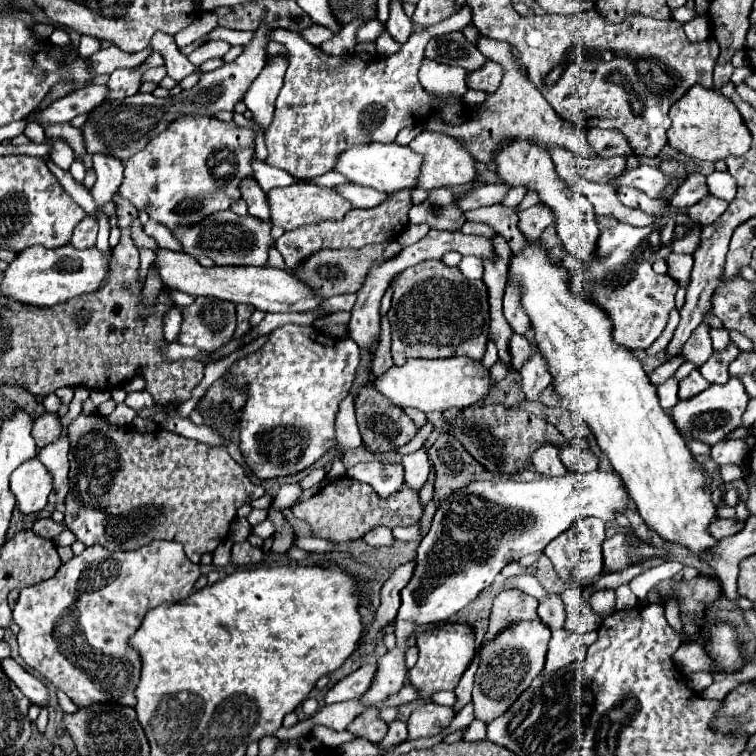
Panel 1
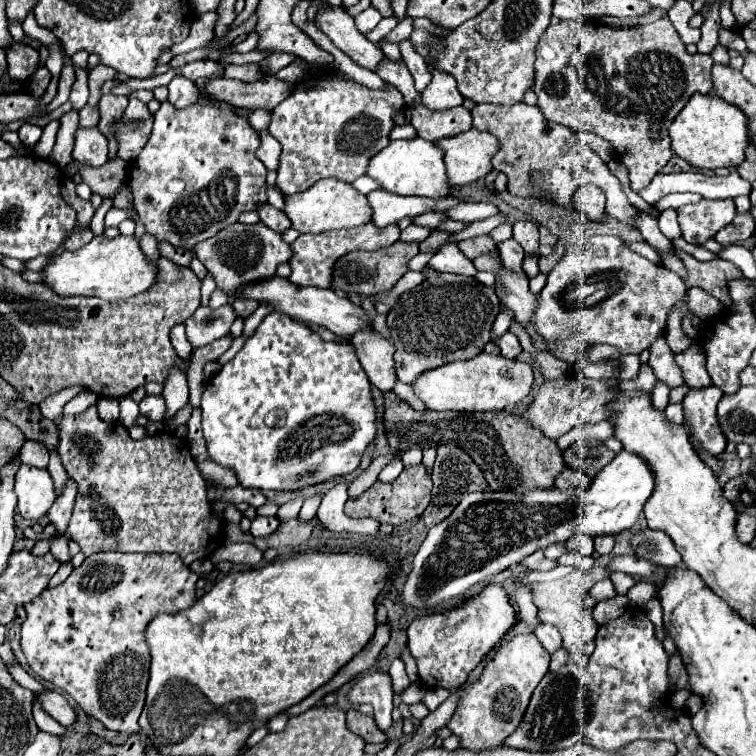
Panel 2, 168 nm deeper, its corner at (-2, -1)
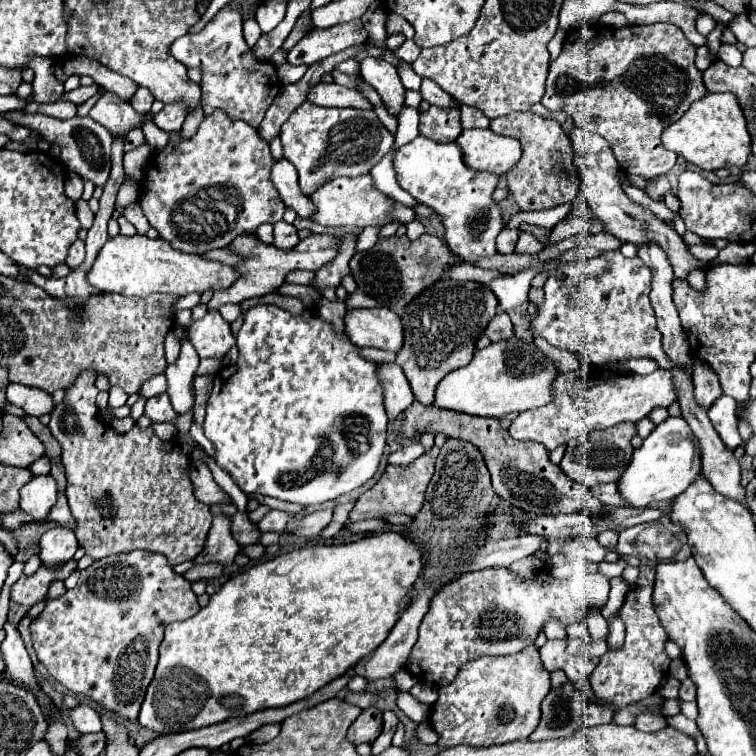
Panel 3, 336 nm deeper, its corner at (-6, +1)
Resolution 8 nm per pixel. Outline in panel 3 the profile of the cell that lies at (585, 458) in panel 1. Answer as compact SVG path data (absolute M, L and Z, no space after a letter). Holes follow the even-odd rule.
M624 422L618 426L612 426L612 430L598 430L588 434L586 438L580 438L576 442L566 444L566 454L560 462L560 470L568 474L568 478L592 488L604 482L618 482L624 470L628 468L632 460L632 436L636 434L636 424L634 422Z

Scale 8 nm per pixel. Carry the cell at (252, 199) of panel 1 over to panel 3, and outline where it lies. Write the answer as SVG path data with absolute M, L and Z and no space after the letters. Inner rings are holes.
M284 220L276 222L276 226L274 226L274 246L280 248L280 250L292 250L296 246L296 242L300 242L298 230Z

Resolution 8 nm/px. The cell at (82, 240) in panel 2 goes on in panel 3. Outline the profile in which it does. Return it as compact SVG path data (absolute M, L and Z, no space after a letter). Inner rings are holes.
M78 240L78 242L74 242L72 248L70 248L68 258L66 258L66 264L68 264L70 270L74 270L74 268L78 268L78 266L82 264L82 260L84 260L84 242Z

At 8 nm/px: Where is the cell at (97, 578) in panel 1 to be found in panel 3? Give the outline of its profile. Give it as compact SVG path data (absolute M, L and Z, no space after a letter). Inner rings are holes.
M134 550L128 554L106 556L96 560L90 568L82 570L78 586L56 600L48 600L42 614L36 618L36 622L30 624L30 632L40 662L48 668L56 682L74 694L82 694L98 702L104 710L116 714L118 718L136 722L140 702L144 700L144 690L154 676L158 646L164 638L166 624L192 618L198 610L200 606L196 602L196 594L190 588L190 582L176 574L162 554Z

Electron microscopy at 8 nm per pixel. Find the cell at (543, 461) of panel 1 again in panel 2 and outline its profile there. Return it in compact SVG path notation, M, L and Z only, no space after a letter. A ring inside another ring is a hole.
M564 468L564 470L556 476L554 484L556 484L558 488L588 488L588 480L590 480L590 478L588 478L584 472L574 470L574 468Z

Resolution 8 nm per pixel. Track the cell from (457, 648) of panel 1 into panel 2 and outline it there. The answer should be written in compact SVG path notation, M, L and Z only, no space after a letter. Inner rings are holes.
M490 584L476 598L466 600L462 606L424 618L416 618L408 626L408 650L416 660L418 676L428 688L442 686L446 690L456 690L466 682L468 674L476 668L486 652L500 642L500 636L516 622L516 610L510 606L506 592Z

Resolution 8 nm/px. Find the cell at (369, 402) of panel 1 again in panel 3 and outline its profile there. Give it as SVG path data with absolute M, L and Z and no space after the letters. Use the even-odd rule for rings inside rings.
M414 402L404 412L402 434L410 438L410 436L422 434L426 430L432 434L442 432L448 438L454 436L454 438L472 442L482 452L482 456L486 460L486 466L492 474L494 492L508 504L528 512L528 514L552 514L554 516L554 514L584 512L596 524L596 520L604 512L604 504L600 504L600 500L596 500L594 494L586 486L572 482L566 474L562 474L560 466L556 466L548 460L548 450L544 450L544 446L540 446L538 442L516 442L514 438L508 438L508 430L504 430L500 426L500 422L494 418L466 416L462 412L438 408L434 404L422 406L420 402Z

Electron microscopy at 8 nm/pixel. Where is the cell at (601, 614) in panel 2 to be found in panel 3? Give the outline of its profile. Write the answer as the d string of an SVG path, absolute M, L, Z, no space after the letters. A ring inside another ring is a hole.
M614 618L614 620L608 620L608 624L610 624L608 648L610 648L610 650L622 648L622 644L624 644L624 622L622 622L620 618Z

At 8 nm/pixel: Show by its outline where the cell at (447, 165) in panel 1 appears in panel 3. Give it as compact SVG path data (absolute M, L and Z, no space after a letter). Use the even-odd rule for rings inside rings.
M464 130L456 144L464 152L464 162L474 170L488 170L494 174L506 174L522 156L520 142L498 136L492 130Z

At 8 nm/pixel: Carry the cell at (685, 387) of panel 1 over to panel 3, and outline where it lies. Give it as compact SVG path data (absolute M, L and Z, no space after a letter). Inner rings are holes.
M722 396L720 400L716 400L716 406L712 406L712 410L708 410L708 416L716 428L716 432L720 434L720 438L724 440L724 444L730 450L736 450L742 444L742 438L738 434L738 404L728 398Z

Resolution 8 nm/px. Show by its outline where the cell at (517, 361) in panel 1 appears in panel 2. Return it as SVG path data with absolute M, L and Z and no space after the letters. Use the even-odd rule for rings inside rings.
M506 332L502 338L498 338L494 342L500 346L500 352L506 358L518 358L518 354L522 352L522 346L520 346L518 338L512 332Z

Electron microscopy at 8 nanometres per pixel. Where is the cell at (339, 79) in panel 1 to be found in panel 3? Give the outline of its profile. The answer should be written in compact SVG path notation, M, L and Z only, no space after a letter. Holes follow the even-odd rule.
M304 102L282 126L284 156L298 170L298 182L304 194L312 196L322 184L338 176L362 176L390 150L394 136L380 124L372 110L322 108Z

